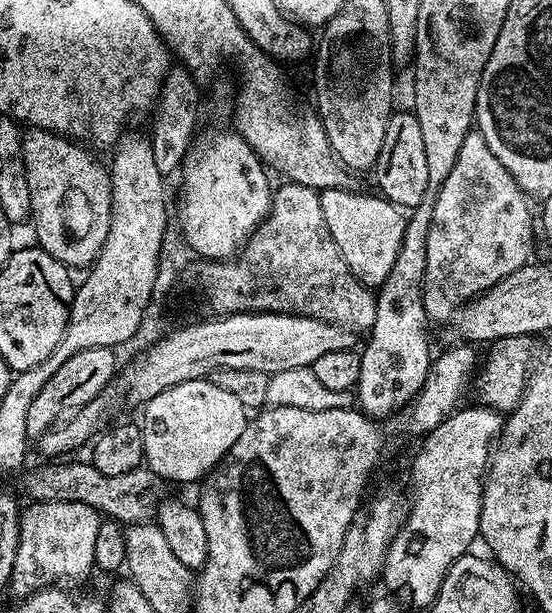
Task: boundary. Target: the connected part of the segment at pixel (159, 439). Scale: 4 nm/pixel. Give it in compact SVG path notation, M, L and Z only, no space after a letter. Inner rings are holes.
M208 377L187 380L183 384L175 384L171 388L161 390L150 402L144 403L145 415L139 418L143 448L145 449L144 461L148 469L156 472L166 483L194 482L200 483L209 471L214 470L221 463L225 453L239 440L247 421L247 407L239 401L227 388L219 388Z

